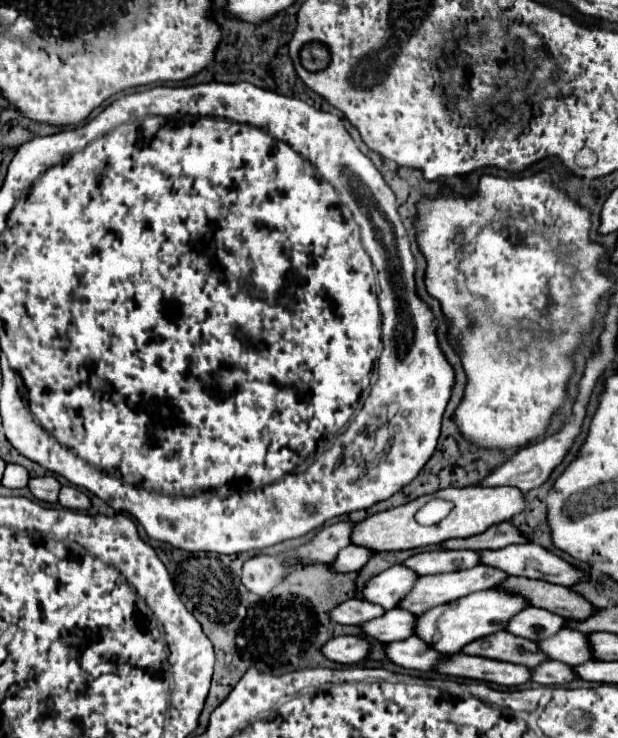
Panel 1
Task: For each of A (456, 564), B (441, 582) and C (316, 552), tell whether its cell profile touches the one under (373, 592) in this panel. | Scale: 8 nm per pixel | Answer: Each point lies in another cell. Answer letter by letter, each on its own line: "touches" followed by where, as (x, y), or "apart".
A: touches (411, 569)
B: touches (408, 591)
C: apart

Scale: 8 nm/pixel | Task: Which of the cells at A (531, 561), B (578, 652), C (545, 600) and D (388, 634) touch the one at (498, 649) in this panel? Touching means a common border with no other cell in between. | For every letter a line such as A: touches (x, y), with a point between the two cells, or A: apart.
A: apart
B: touches (542, 651)
C: apart
D: apart

